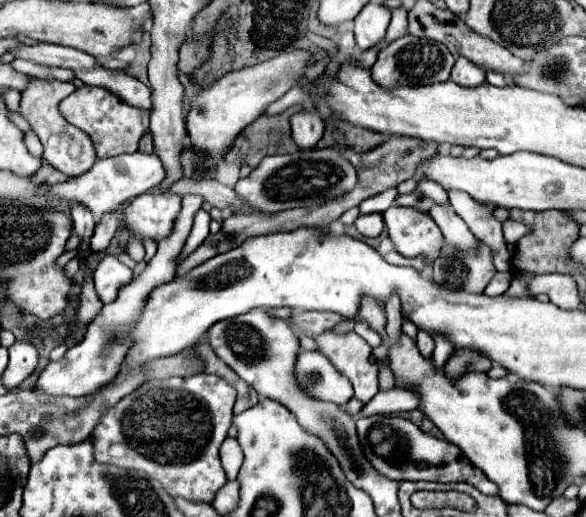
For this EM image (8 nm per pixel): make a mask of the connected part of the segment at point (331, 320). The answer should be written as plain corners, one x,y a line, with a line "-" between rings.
305,311
305,313
293,313
293,323
301,329
303,335
315,337
321,335
321,331
333,329
337,323
343,321
341,315
335,313
321,313
321,311

